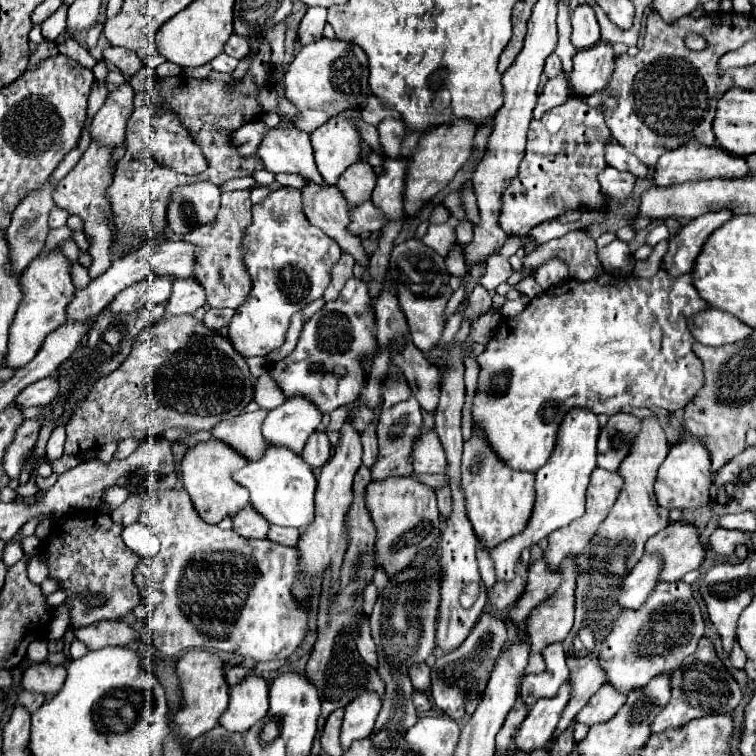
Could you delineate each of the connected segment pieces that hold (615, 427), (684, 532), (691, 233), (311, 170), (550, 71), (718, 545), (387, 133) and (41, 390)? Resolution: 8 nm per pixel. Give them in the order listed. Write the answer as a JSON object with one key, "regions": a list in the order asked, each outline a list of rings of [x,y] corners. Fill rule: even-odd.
{"regions":[[[[618,412],[610,416],[608,424],[598,436],[598,468],[616,472],[620,462],[628,456],[632,436],[638,432],[638,418],[632,414]]],[[[670,524],[656,536],[646,542],[646,554],[662,556],[662,576],[660,582],[676,582],[686,572],[696,570],[704,556],[706,548],[700,542],[700,534],[690,524]]],[[[720,210],[720,212],[708,212],[682,226],[680,234],[672,236],[668,242],[668,252],[662,258],[664,270],[670,272],[670,276],[690,272],[706,238],[730,218],[732,218],[730,210]]],[[[270,128],[264,134],[256,150],[256,156],[272,174],[292,172],[300,174],[302,178],[314,180],[316,184],[324,182],[314,164],[314,150],[310,146],[310,136],[306,132]]],[[[556,54],[548,56],[548,60],[546,60],[546,66],[544,66],[544,74],[546,74],[548,78],[554,78],[554,76],[562,74],[562,62],[560,62],[560,58],[558,58]]],[[[714,528],[708,536],[708,548],[714,550],[720,556],[730,556],[734,554],[734,548],[738,544],[746,544],[750,540],[750,534],[736,532],[736,530],[724,530],[724,528]]],[[[384,118],[376,128],[378,128],[378,138],[380,138],[382,154],[386,158],[398,158],[398,154],[400,154],[400,142],[408,134],[408,130],[402,124],[402,120]]],[[[42,378],[42,380],[34,382],[32,386],[26,386],[16,396],[14,404],[18,404],[18,408],[42,406],[42,404],[48,404],[50,400],[54,400],[56,394],[58,394],[58,382],[54,378]]]]}

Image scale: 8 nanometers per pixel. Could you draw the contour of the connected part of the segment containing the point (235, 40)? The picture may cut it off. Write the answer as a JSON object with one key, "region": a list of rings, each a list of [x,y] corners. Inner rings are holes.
{"region":[[[232,34],[232,36],[230,36],[230,40],[228,40],[228,42],[226,42],[226,46],[224,46],[224,52],[226,52],[228,56],[236,58],[236,60],[242,60],[242,58],[244,58],[244,56],[248,56],[248,52],[250,52],[248,40],[246,40],[246,38],[242,38],[242,36]]]}

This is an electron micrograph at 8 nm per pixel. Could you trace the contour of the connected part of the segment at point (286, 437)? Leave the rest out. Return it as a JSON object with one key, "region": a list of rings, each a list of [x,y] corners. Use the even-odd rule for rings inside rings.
{"region":[[[290,398],[268,412],[262,434],[268,444],[302,452],[308,436],[322,422],[322,412],[304,398]]]}

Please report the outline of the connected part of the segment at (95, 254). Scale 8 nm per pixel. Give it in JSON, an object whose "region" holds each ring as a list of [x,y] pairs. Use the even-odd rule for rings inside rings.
{"region":[[[92,142],[88,146],[88,150],[82,154],[82,158],[78,160],[78,164],[68,172],[68,176],[64,176],[64,180],[58,182],[58,186],[52,192],[54,204],[58,208],[64,208],[68,214],[76,214],[84,220],[84,234],[90,242],[88,252],[92,256],[92,264],[88,266],[90,278],[96,278],[98,274],[102,274],[108,268],[108,264],[112,262],[112,250],[110,250],[112,230],[106,220],[106,216],[110,216],[110,204],[106,198],[108,184],[112,182],[110,158],[112,158],[112,148],[104,148],[102,144]]]}

